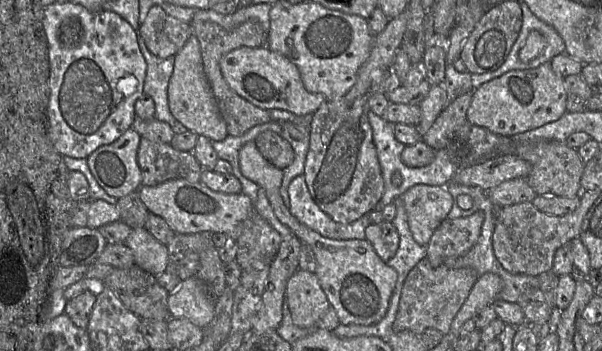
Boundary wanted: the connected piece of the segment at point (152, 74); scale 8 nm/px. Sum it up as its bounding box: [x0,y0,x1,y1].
[137,31,187,134]

